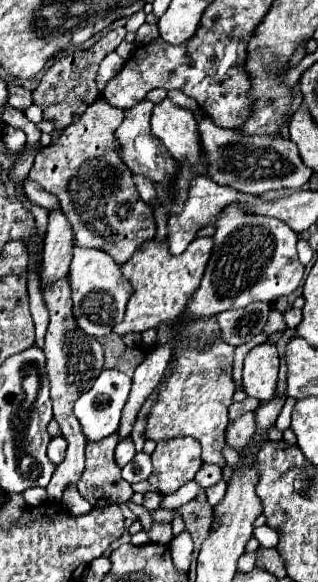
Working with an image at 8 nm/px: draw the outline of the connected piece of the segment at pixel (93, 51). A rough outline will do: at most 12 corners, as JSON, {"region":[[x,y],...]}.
{"region":[[125,27],[47,69],[33,103],[57,131],[97,101],[99,63]]}

